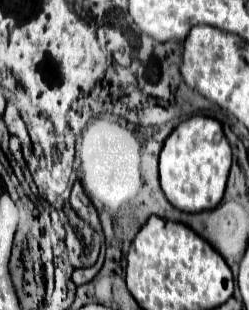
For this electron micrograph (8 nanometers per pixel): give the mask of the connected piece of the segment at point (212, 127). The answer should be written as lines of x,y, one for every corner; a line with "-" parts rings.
191,116
183,120
165,140
159,156
159,182
165,198
181,212
213,210
225,192
231,168
231,146
221,124
209,116

